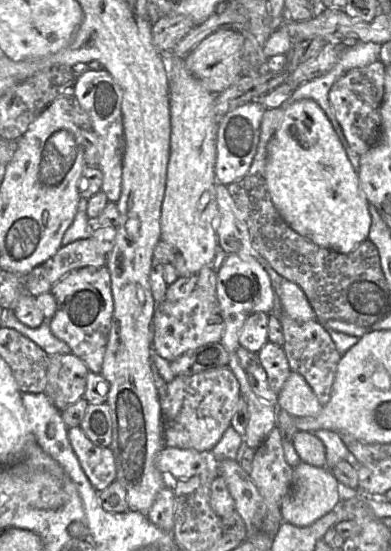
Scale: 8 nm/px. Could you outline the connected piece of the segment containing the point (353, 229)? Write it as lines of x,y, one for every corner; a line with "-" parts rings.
303,99
283,108
283,120
267,145
266,185
273,205
295,232
318,246
350,253
367,240
371,215
358,173
321,107

